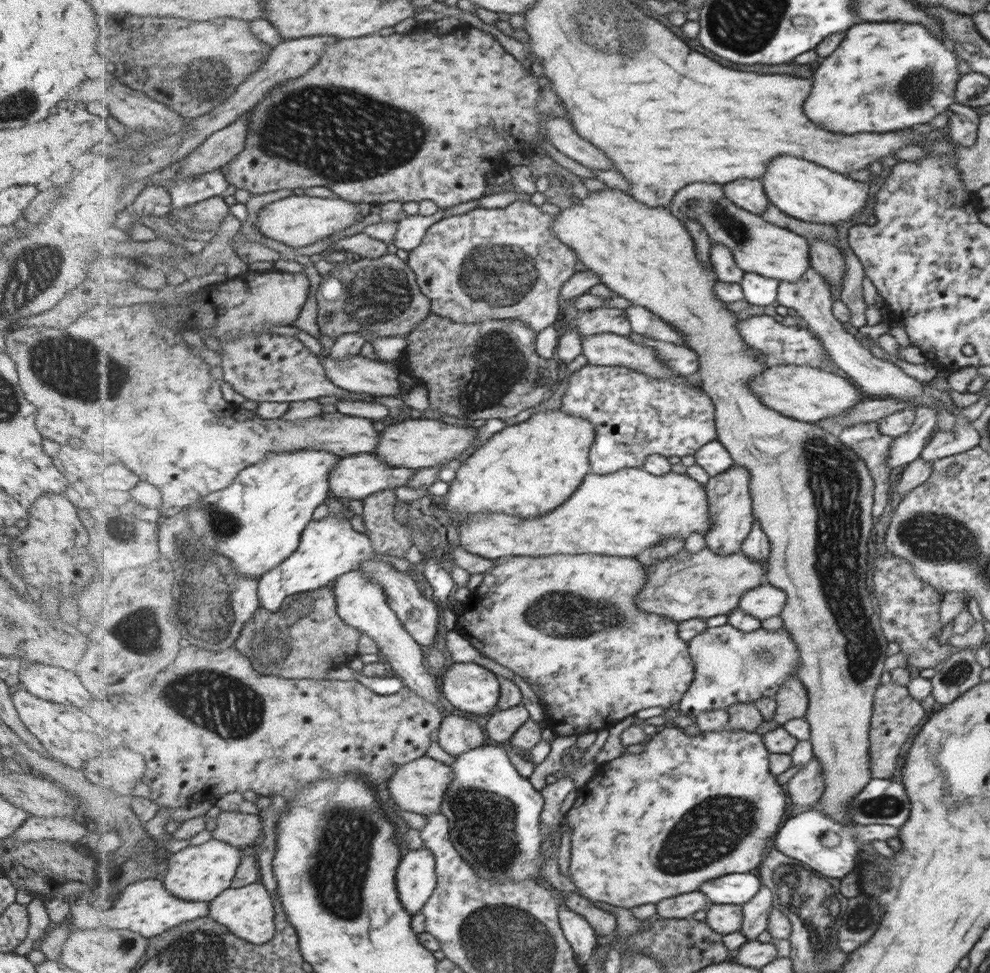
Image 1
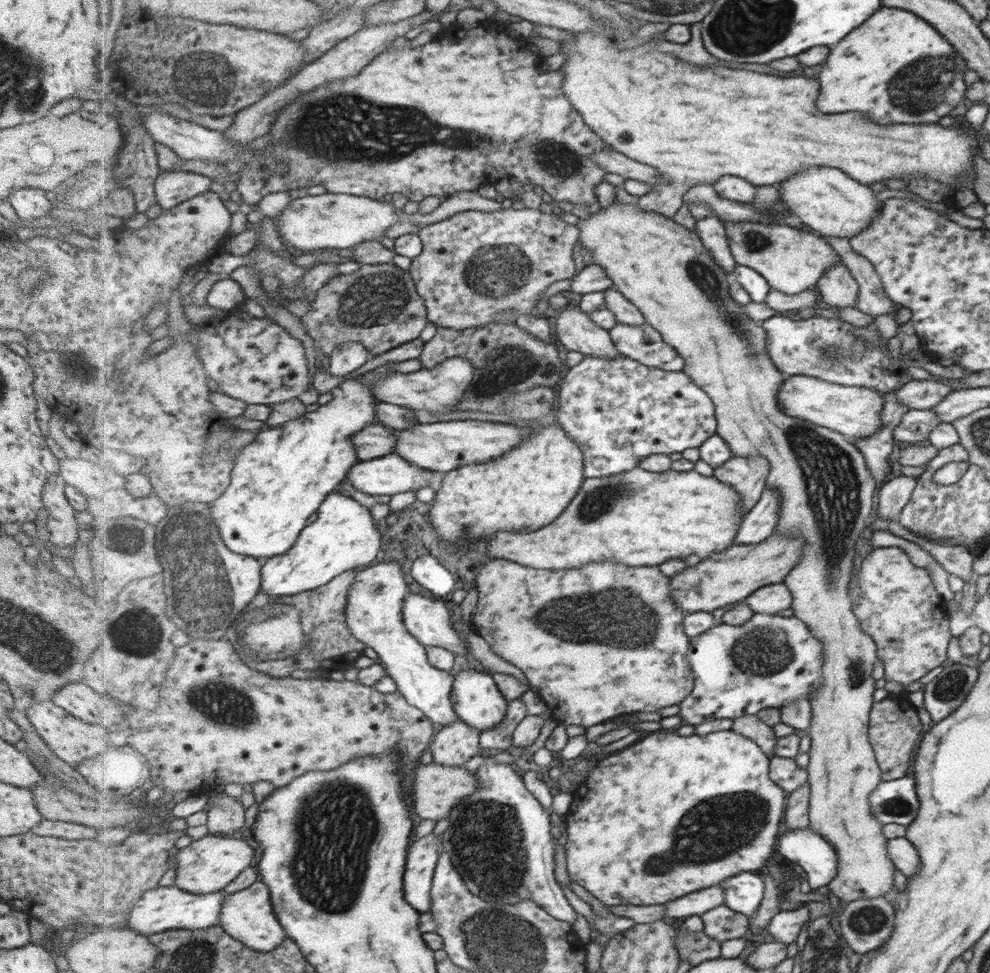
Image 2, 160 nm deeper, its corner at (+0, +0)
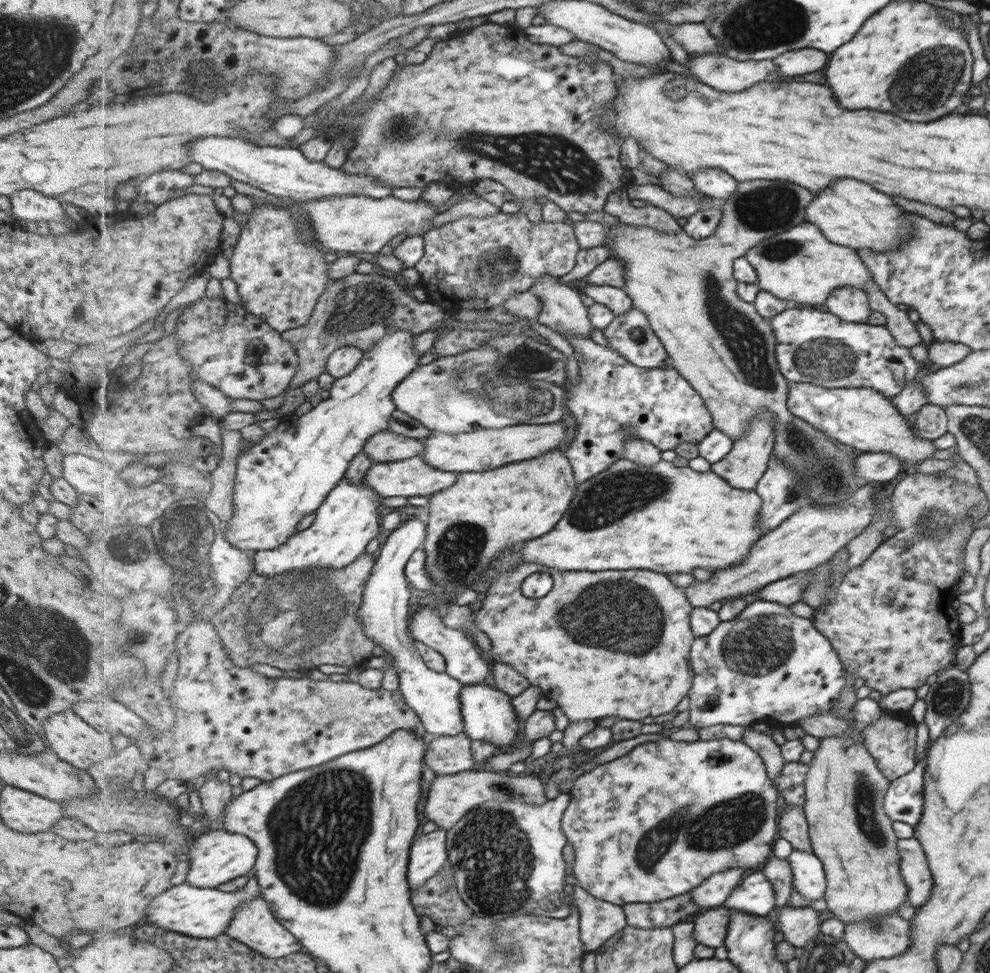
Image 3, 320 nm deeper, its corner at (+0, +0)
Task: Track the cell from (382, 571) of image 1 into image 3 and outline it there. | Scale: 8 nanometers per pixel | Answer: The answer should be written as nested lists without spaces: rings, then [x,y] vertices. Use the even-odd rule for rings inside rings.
[[[427,603],[426,608],[414,613],[410,623],[410,632],[415,640],[425,643],[443,654],[445,661],[447,661],[446,672],[451,677],[457,678],[464,686],[491,682],[492,669],[489,670],[490,667],[487,665],[492,665],[492,661],[465,632],[456,628],[449,628],[442,618],[439,616],[439,612],[433,609],[433,605]]]

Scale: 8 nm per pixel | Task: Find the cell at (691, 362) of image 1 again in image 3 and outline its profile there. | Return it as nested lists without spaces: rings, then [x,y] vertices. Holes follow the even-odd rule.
[[[633,306],[629,314],[623,314],[603,330],[611,348],[641,368],[671,368],[670,359],[661,339],[652,330],[642,310]]]

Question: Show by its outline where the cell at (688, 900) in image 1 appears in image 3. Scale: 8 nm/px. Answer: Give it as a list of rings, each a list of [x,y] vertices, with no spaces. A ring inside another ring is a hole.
[[[730,868],[729,870],[715,873],[705,883],[691,892],[694,901],[701,907],[713,909],[726,904],[731,893],[745,876],[744,868]]]

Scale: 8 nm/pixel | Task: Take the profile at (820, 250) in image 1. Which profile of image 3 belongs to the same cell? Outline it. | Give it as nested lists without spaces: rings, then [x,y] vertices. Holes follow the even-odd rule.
[[[836,288],[825,302],[825,310],[839,320],[849,323],[865,323],[872,310],[868,308],[868,296],[859,288]]]

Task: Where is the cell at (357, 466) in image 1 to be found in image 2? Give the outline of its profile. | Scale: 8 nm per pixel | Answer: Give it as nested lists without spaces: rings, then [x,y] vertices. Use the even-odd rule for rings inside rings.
[[[396,452],[369,461],[358,461],[347,473],[349,483],[355,489],[370,495],[389,495],[390,497],[402,492],[421,490],[421,488],[427,488],[427,486],[436,486],[440,482],[440,478],[441,476],[434,471],[419,468]]]

